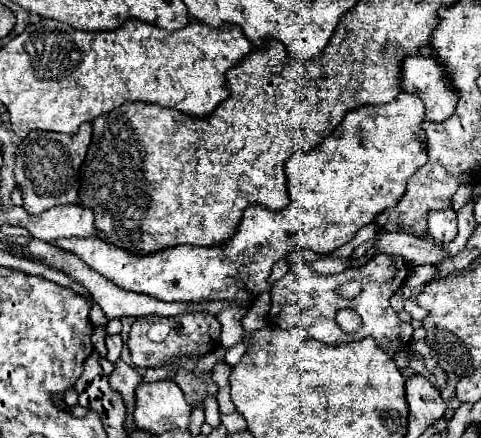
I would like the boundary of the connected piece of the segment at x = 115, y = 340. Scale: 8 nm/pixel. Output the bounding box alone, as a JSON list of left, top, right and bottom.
[105,334,123,362]

